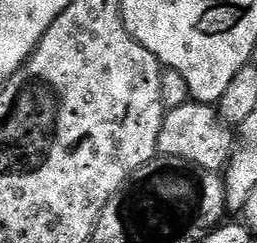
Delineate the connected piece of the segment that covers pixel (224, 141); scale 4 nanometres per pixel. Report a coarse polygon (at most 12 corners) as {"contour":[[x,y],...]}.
{"contour":[[209,103],[163,116],[159,155],[222,172],[237,146]]}

